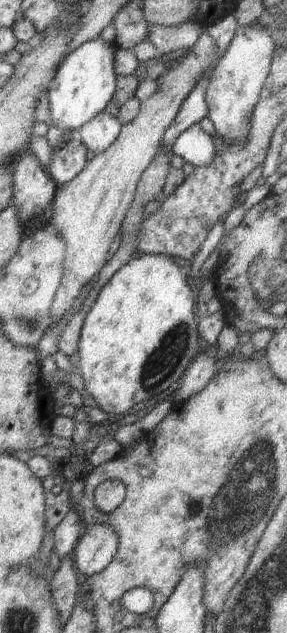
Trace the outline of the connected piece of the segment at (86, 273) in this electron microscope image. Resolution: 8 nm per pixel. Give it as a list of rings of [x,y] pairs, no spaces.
[[[207,32],[202,33],[194,43],[193,51],[186,57],[176,60],[176,67],[166,71],[156,80],[158,89],[154,91],[154,95],[139,103],[138,117],[132,123],[121,127],[118,139],[106,151],[98,153],[94,159],[88,161],[84,170],[72,181],[58,186],[53,200],[54,213],[50,225],[58,231],[60,239],[64,241],[66,252],[62,263],[60,288],[50,311],[50,329],[64,315],[68,315],[82,288],[90,284],[107,263],[110,245],[121,232],[140,177],[154,161],[162,137],[174,122],[184,99],[196,87],[196,81],[204,77],[204,69],[208,69],[214,63],[214,59],[216,45]]]

